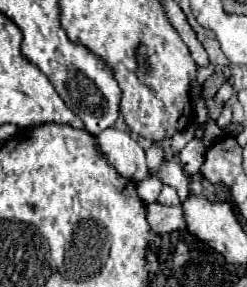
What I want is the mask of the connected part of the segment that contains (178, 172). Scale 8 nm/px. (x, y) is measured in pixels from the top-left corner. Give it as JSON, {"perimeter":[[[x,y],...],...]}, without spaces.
{"perimeter":[[[169,161],[169,163],[165,163],[165,167],[161,167],[161,181],[167,183],[167,185],[171,185],[171,187],[175,187],[177,193],[179,193],[179,197],[185,199],[189,183],[187,183],[187,177],[183,175],[183,169],[177,163]]]}

